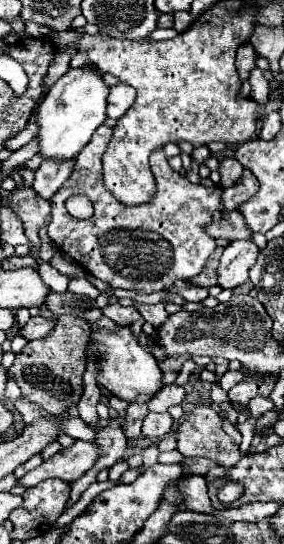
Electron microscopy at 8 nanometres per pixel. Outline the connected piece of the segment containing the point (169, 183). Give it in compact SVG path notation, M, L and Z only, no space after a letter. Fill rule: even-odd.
M102 124L90 144L76 156L70 178L62 184L60 192L52 196L52 216L48 224L48 236L52 242L74 258L94 278L108 282L112 288L136 290L136 292L160 292L170 288L174 280L192 278L204 266L214 252L216 242L204 232L204 224L212 220L212 212L222 208L222 188L206 188L192 184L180 172L170 168L164 150L152 152L150 170L156 180L156 194L150 202L138 206L120 204L104 188L102 180L102 154L112 138L112 128ZM72 194L86 194L94 204L94 216L88 220L72 218L64 206Z

